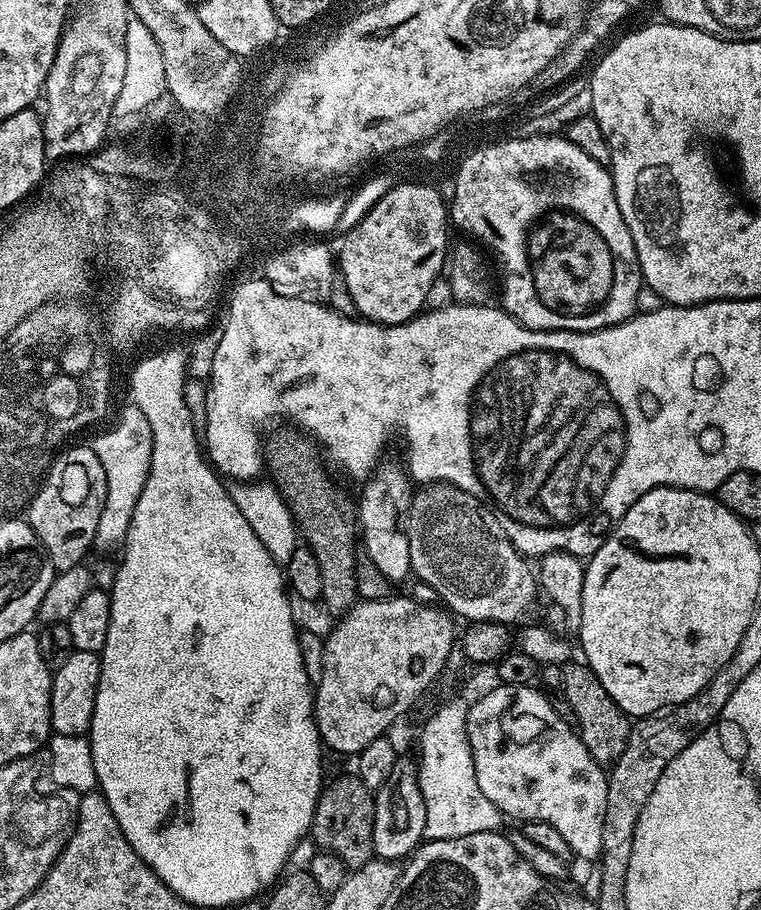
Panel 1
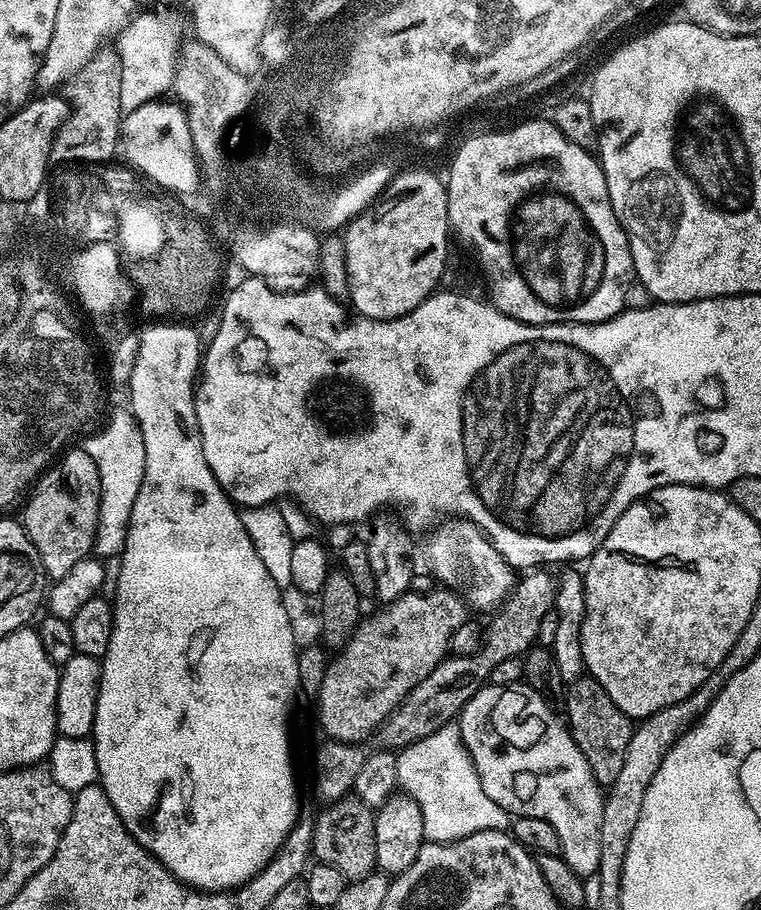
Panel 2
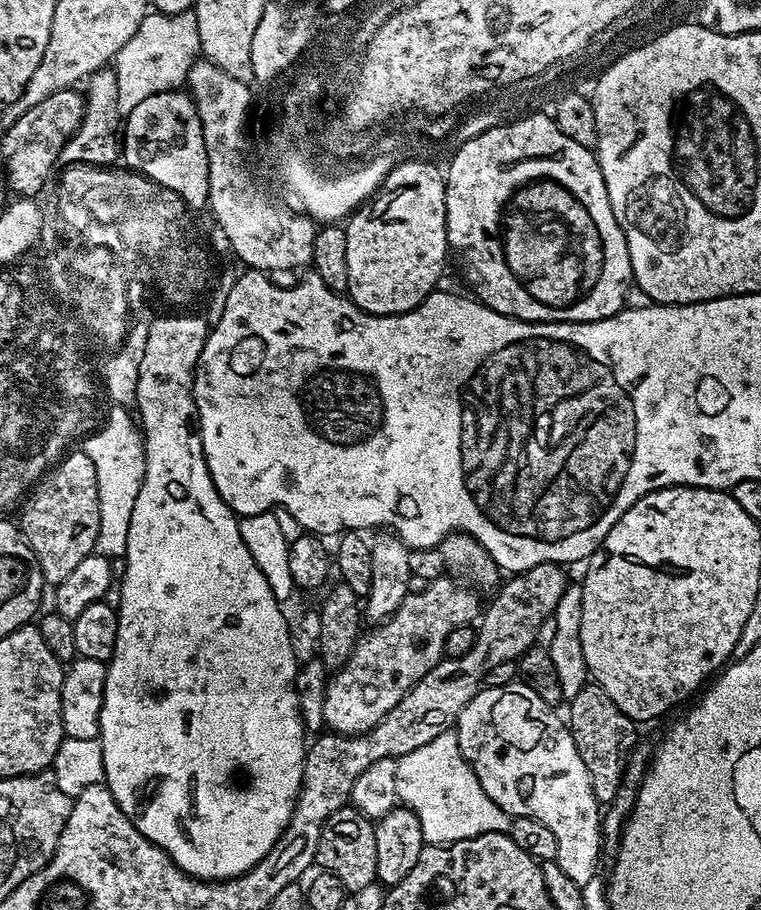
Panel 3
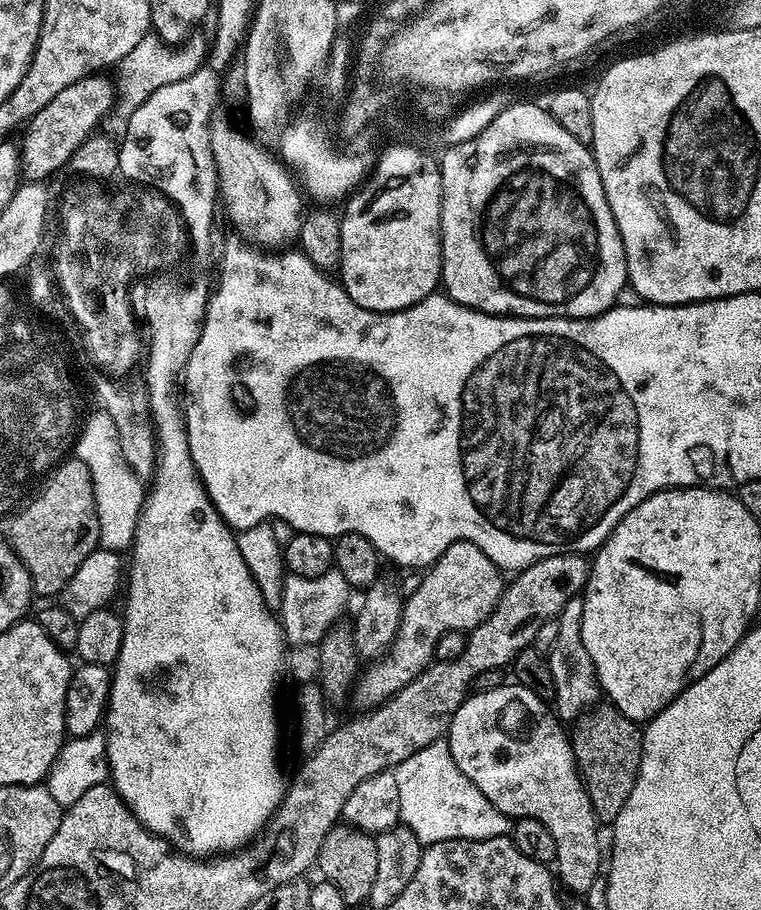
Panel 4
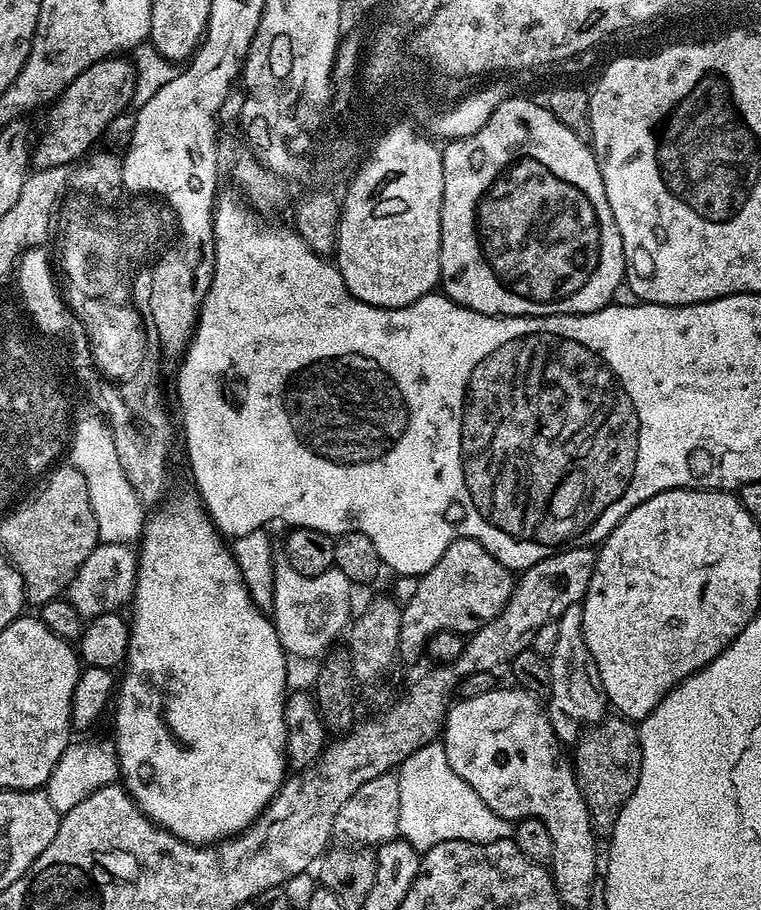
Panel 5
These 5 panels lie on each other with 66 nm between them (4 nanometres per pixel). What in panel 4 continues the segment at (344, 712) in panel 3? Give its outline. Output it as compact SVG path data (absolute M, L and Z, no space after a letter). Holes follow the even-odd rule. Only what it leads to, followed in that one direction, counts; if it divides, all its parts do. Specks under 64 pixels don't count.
M468 540L452 544L423 575L422 586L404 600L402 618L390 651L373 659L369 663L372 665L359 673L354 684L354 700L356 696L360 710L379 708L385 700L402 690L419 672L433 663L438 638L442 638L442 634L467 633L486 622L506 587L506 580L500 577L503 576L501 569L490 558L486 558L481 548Z

